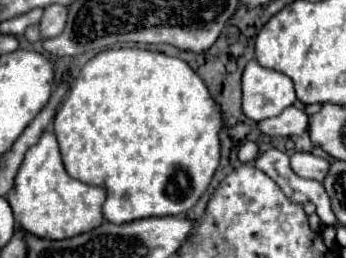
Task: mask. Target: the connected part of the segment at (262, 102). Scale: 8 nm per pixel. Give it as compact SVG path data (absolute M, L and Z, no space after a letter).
M250 60L244 68L242 92L242 110L254 122L280 116L296 102L292 80L276 70L260 66L256 60Z

